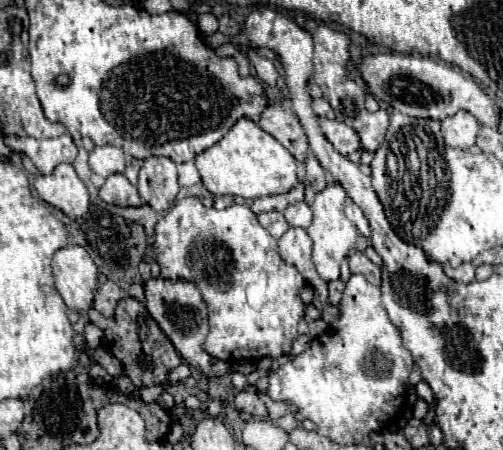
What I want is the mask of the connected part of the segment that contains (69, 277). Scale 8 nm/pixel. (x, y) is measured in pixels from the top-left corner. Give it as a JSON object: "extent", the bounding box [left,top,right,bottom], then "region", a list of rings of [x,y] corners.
{"extent":[53,245,97,313],"region":[[[69,245],[53,255],[55,287],[67,309],[85,313],[97,289],[97,267],[89,253],[79,245]]]}

